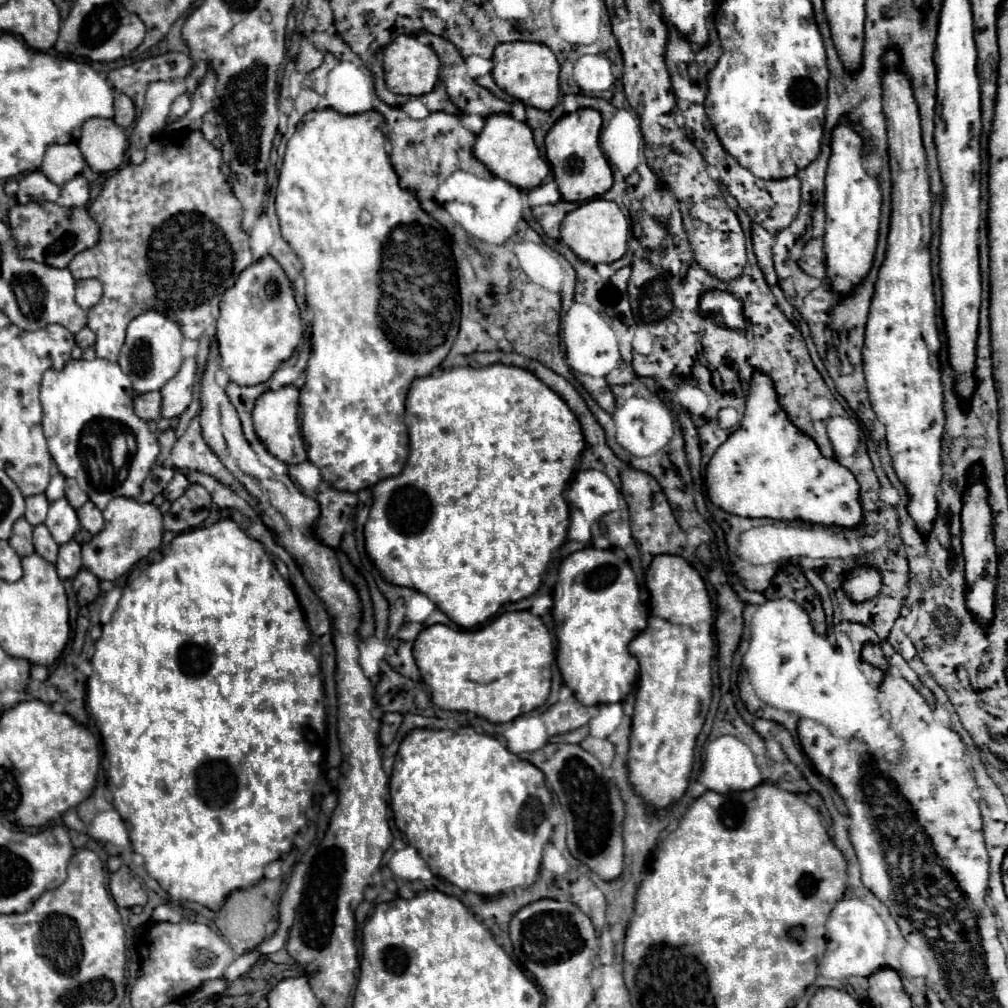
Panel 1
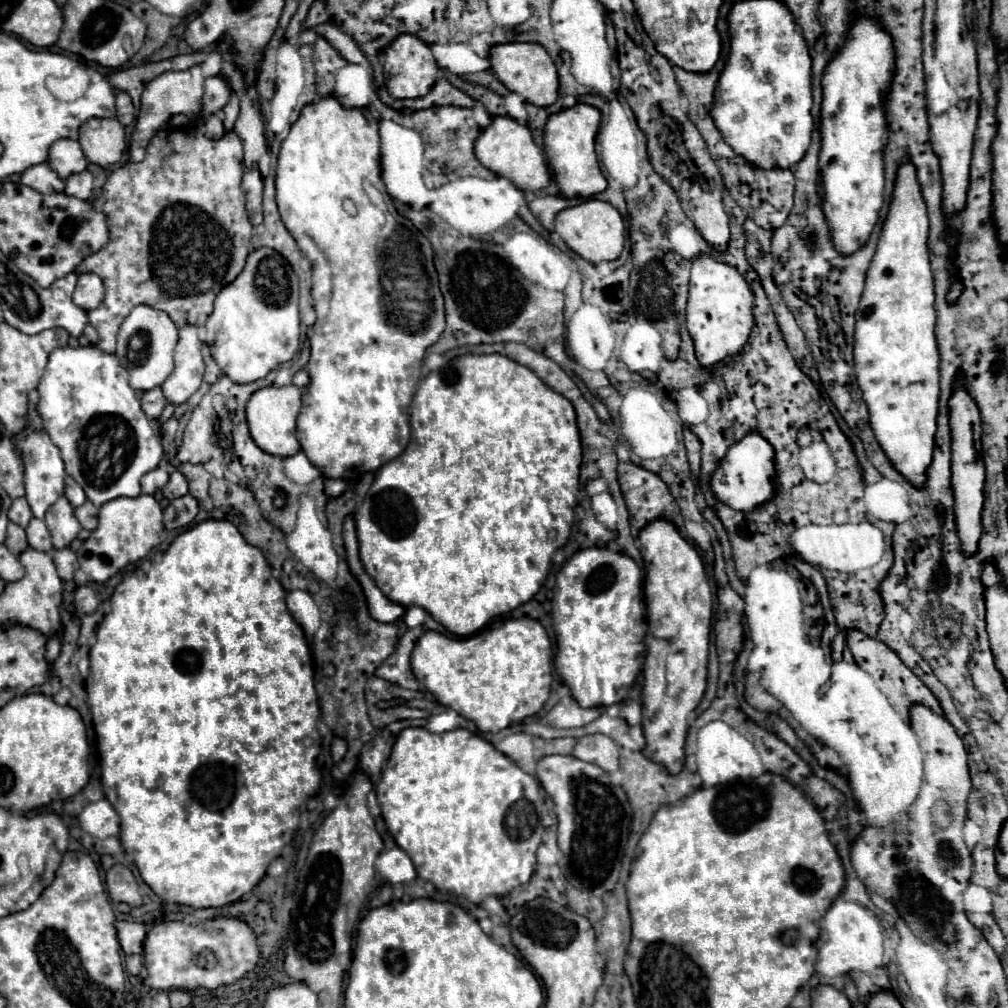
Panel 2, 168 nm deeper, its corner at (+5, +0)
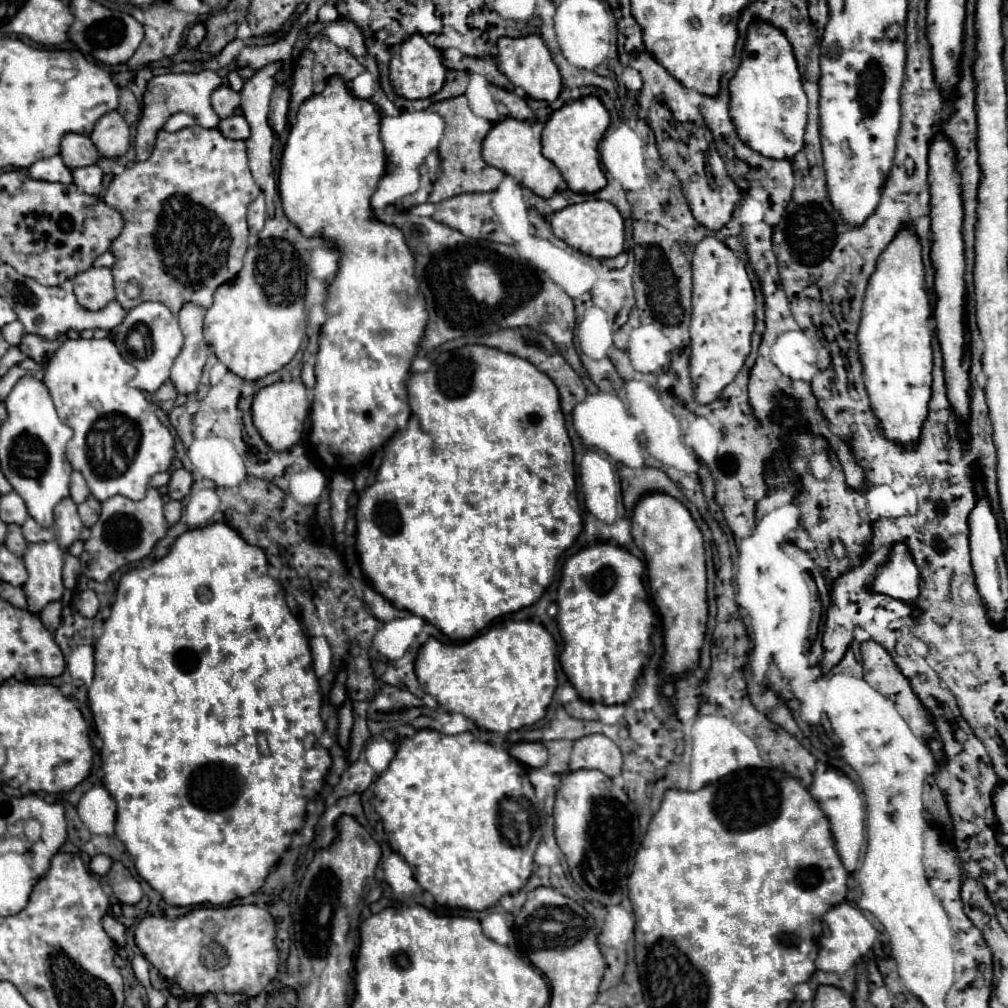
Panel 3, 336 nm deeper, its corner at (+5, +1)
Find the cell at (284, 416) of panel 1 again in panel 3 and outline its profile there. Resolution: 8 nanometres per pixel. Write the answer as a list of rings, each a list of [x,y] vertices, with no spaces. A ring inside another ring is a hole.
[[[278,381],[274,385],[260,389],[254,395],[252,421],[272,451],[288,451],[302,437],[304,423],[308,419],[308,409],[310,409],[308,389],[302,385],[302,381]]]

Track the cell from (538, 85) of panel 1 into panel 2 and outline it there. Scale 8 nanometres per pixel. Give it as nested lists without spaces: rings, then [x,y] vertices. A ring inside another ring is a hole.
[[[510,42],[500,44],[490,50],[490,62],[494,76],[512,92],[516,92],[522,100],[534,106],[550,106],[558,98],[558,74],[552,58],[540,44],[526,42]]]

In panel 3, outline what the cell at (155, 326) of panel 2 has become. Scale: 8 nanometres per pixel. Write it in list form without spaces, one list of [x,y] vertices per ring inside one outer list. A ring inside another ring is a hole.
[[[140,303],[136,305],[134,309],[130,309],[124,317],[124,321],[120,323],[118,327],[118,335],[116,335],[116,347],[120,349],[120,353],[138,369],[136,377],[130,381],[132,387],[140,389],[140,391],[146,391],[146,393],[154,393],[162,383],[168,381],[170,377],[170,367],[174,363],[174,359],[178,357],[180,349],[182,349],[182,331],[178,327],[178,319],[170,313],[170,309],[162,303]],[[140,325],[144,325],[148,331],[150,331],[150,345],[148,345],[148,351],[144,357],[138,357],[134,355],[130,349],[128,349],[128,343],[126,343],[126,337],[132,329],[140,329]]]

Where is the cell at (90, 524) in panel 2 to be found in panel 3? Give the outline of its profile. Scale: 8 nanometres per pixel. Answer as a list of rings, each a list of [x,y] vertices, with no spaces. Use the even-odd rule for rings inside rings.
[[[88,497],[84,503],[78,505],[78,513],[82,517],[82,523],[86,527],[92,527],[98,521],[98,515],[100,515],[100,501],[94,499],[94,497]]]

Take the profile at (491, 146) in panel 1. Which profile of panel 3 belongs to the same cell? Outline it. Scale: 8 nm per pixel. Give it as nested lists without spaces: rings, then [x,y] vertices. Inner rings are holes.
[[[506,117],[506,119],[494,123],[490,133],[482,141],[482,157],[486,159],[486,163],[490,163],[492,167],[498,167],[506,175],[514,177],[518,183],[522,183],[524,187],[528,187],[532,193],[536,193],[540,197],[554,195],[562,183],[562,175],[560,175],[558,167],[554,167],[554,163],[550,163],[542,155],[540,139],[536,137],[532,123],[528,123],[528,121],[518,121],[518,119]]]

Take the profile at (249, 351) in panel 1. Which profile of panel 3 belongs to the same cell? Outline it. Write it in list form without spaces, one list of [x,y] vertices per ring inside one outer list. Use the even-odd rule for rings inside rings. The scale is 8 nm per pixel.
[[[264,239],[250,247],[244,255],[244,267],[230,283],[222,283],[222,287],[214,293],[214,303],[206,309],[204,317],[204,339],[216,353],[218,361],[222,361],[234,375],[256,381],[274,371],[280,371],[286,363],[294,359],[300,349],[304,329],[306,329],[306,313],[304,313],[304,263],[294,251],[294,247],[284,239]]]

